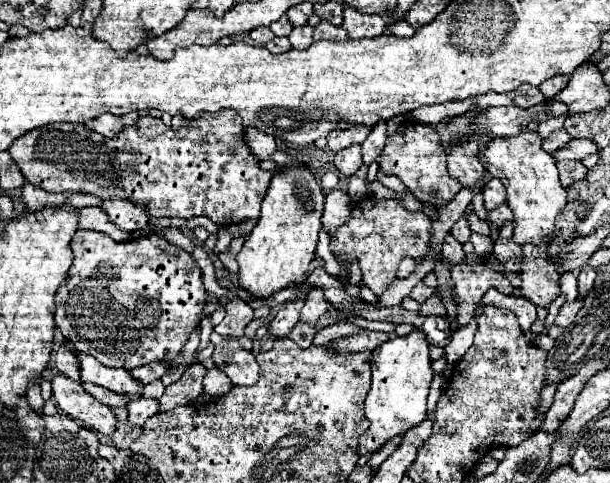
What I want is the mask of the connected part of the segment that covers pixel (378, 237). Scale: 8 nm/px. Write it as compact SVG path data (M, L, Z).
M366 198L352 208L350 220L338 228L330 240L330 250L342 256L348 264L358 260L364 284L380 296L392 280L396 280L398 264L410 256L420 260L428 252L430 242L430 218L424 212L408 212L398 200Z

